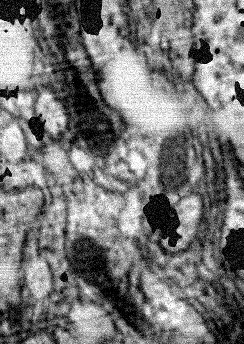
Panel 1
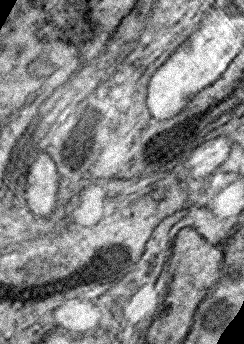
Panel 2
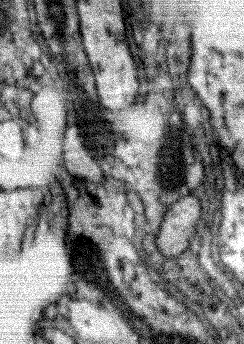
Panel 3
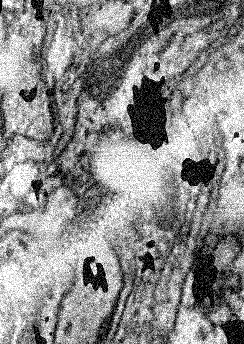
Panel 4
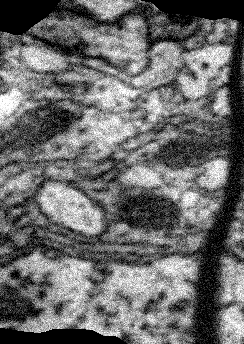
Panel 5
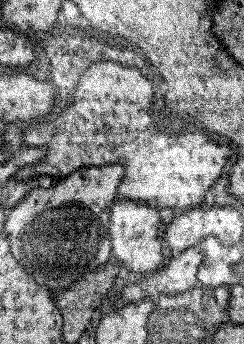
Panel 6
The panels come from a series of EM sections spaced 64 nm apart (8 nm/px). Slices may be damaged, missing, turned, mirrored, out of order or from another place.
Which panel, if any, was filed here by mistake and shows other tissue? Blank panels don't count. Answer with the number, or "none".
6

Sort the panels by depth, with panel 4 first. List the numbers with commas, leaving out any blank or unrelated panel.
4, 2, 1, 3, 5

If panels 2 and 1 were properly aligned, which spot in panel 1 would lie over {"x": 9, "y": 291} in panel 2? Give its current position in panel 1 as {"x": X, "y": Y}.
{"x": 162, "y": 331}

